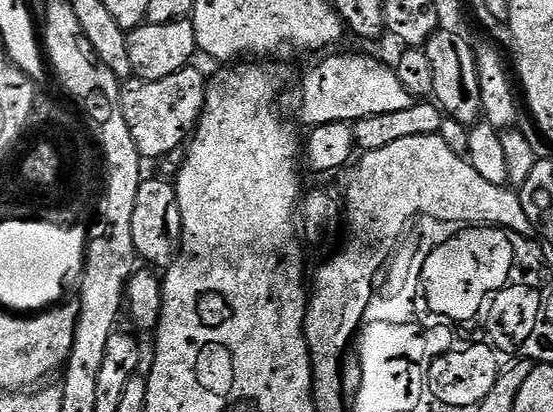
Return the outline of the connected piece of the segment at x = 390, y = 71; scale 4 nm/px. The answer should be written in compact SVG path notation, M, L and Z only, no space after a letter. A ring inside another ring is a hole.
M331 55L312 71L305 72L299 83L298 122L303 122L307 129L329 125L329 121L354 125L358 119L409 109L412 101L410 89L401 85L401 77L397 77L394 66L387 64L386 67L371 55Z

